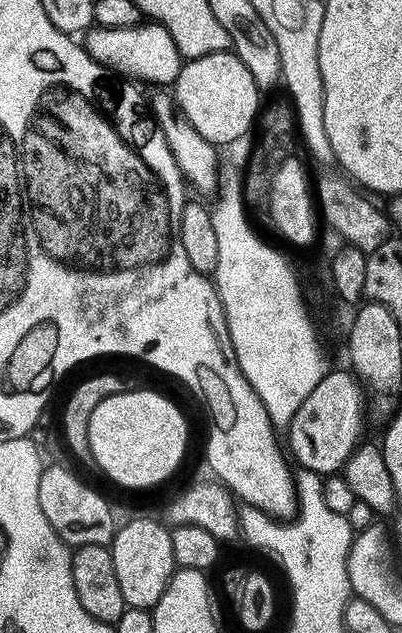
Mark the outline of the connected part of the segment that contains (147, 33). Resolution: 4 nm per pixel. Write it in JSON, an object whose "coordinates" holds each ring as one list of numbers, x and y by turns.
{"coordinates":[[139,23,123,29,91,28,85,34,84,48,107,70,117,71,139,82,151,81,154,85,162,85,158,87,173,86,184,64,176,43,172,43,172,35,168,35,162,25,153,23]]}

